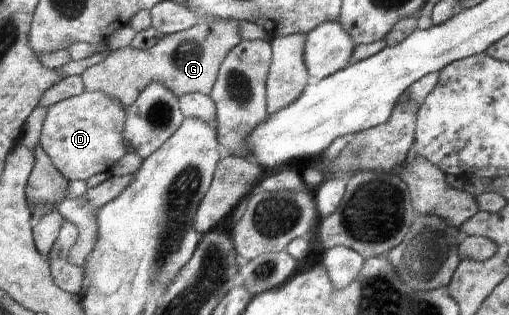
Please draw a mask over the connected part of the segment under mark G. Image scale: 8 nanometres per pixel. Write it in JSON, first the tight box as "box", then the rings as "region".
{"box":[83,22,242,108],"region":[[[199,22],[186,31],[165,35],[153,48],[126,47],[113,51],[102,62],[89,68],[83,79],[91,91],[104,91],[122,101],[125,108],[133,107],[151,83],[162,83],[179,98],[188,93],[211,95],[222,69],[223,60],[242,43],[238,22]]]}

